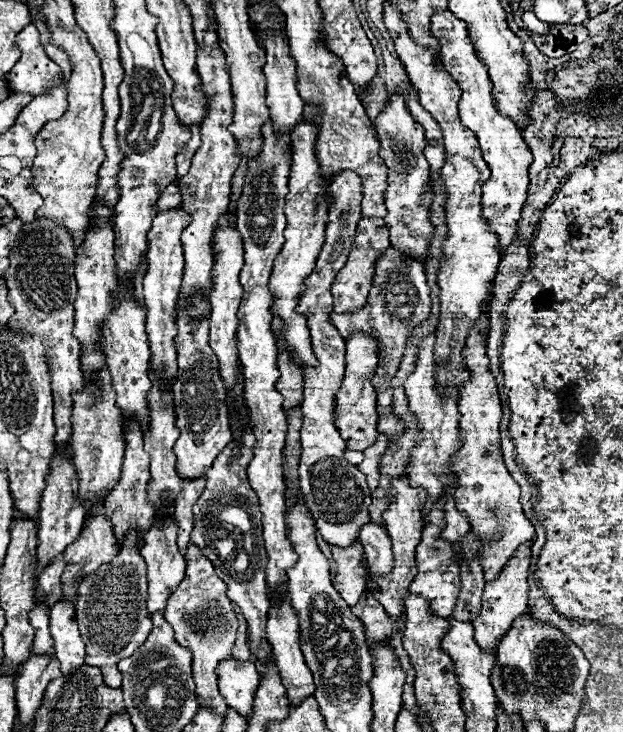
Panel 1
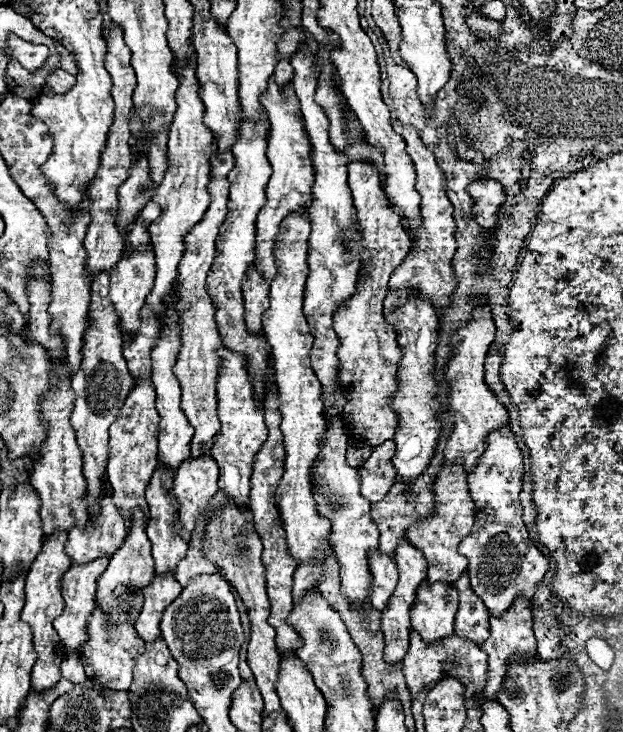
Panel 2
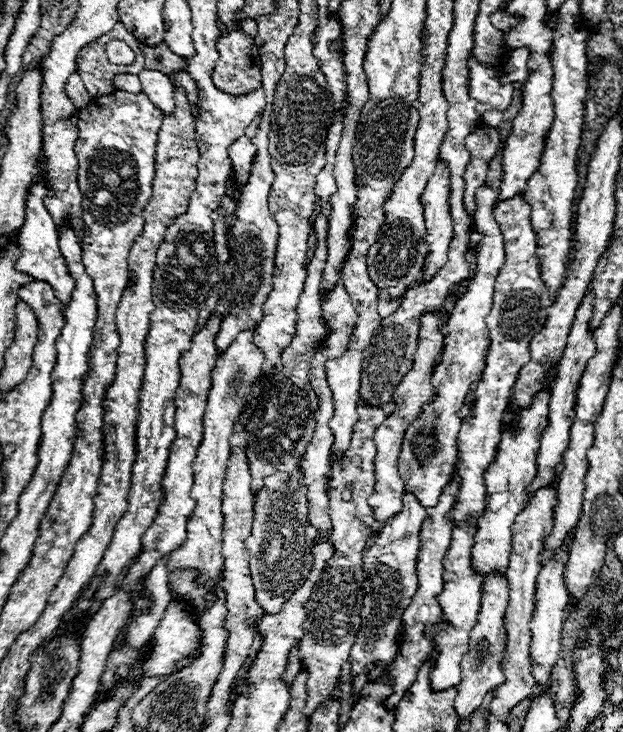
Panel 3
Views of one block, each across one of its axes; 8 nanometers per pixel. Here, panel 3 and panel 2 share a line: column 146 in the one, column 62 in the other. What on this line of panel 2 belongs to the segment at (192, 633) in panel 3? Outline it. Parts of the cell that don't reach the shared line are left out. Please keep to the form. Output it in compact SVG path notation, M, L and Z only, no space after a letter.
M68 652L66 658L62 660L60 664L60 672L62 672L62 678L70 680L72 684L80 684L84 682L84 668L82 668L82 658L78 652Z

